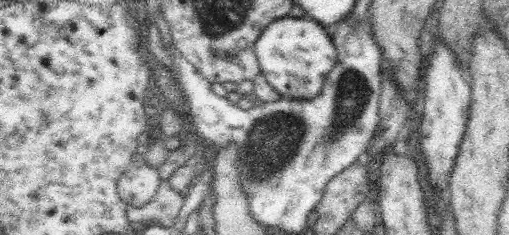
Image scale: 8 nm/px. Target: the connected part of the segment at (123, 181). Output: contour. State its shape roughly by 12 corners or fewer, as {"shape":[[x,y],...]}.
{"shape":[[151,165],[132,166],[118,180],[127,206],[151,202],[160,182]]}

